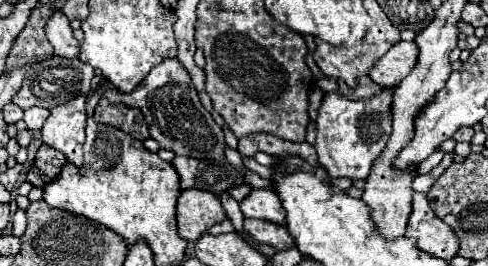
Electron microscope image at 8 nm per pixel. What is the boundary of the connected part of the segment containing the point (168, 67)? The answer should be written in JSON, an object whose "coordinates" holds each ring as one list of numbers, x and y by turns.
{"coordinates":[[165,59,161,65,153,67,151,73,141,81,139,87,135,87,133,93,125,95,111,87,101,97,111,99,111,103,123,103,127,107,139,109,149,125,149,135,159,143,161,149,169,149,175,155,187,155,195,159,211,159,219,163,225,161,223,129,201,105,189,73,177,59]]}

